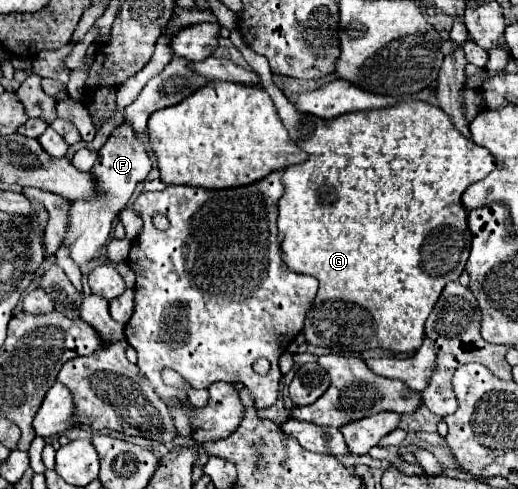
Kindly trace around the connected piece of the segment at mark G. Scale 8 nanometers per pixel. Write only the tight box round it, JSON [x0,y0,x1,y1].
[263,82,497,352]

